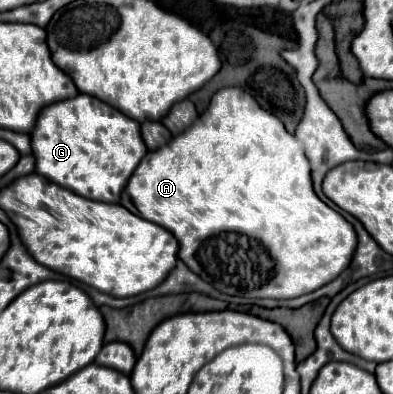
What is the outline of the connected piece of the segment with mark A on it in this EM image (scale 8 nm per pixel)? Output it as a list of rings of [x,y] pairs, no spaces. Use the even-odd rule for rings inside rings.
[[[225,87],[211,97],[207,111],[185,133],[141,159],[121,195],[121,205],[171,231],[179,241],[181,261],[221,293],[293,299],[343,273],[357,247],[353,225],[315,195],[309,173],[301,141],[285,129],[281,119],[265,111],[249,91]]]

